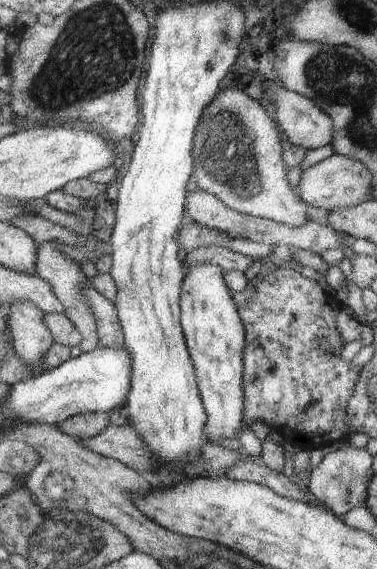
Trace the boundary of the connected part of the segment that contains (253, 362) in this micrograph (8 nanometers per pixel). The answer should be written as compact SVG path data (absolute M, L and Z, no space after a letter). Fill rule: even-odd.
M280 268L267 278L258 276L243 293L232 292L241 320L245 324L247 349L245 352L245 424L265 422L283 435L283 439L299 450L329 448L337 442L347 441L353 434L347 422L350 401L361 379L361 370L353 368L343 356L343 336L337 330L337 318L344 311L341 302L335 312L335 298L327 294L321 282L305 278L292 268ZM331 344L337 346L333 352Z

